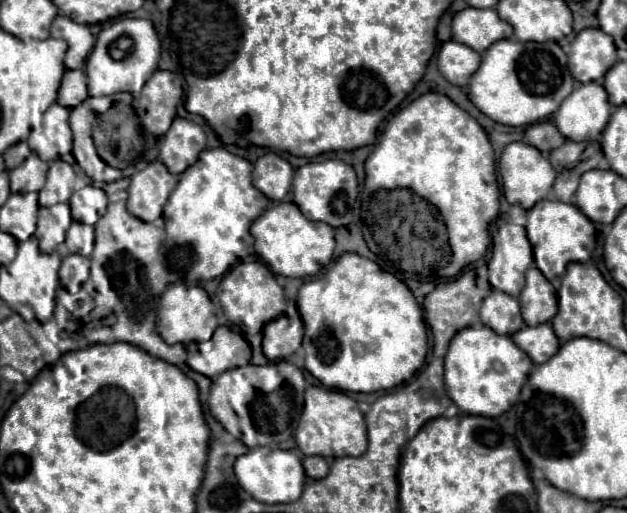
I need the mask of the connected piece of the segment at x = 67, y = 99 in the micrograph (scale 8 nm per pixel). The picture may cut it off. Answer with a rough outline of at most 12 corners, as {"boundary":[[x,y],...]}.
{"boundary":[[66,70],[58,104],[74,108],[88,98],[86,74]]}

